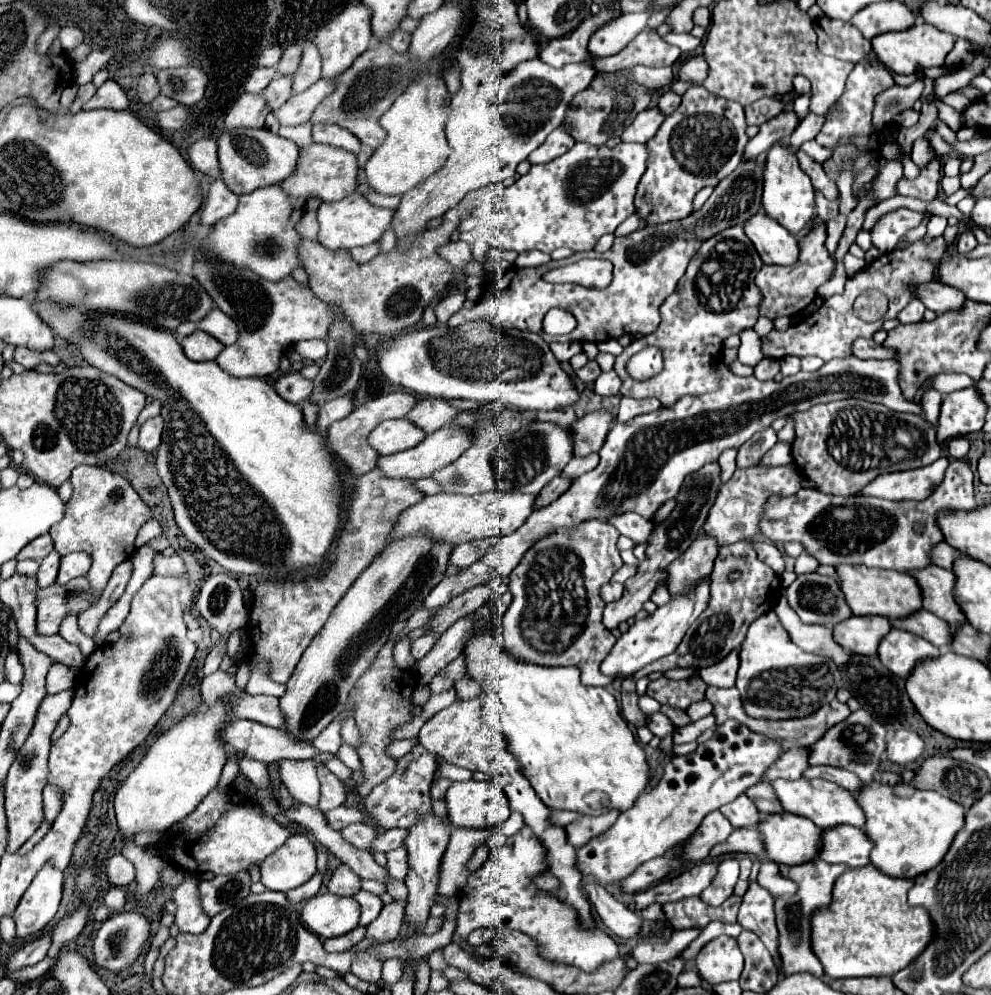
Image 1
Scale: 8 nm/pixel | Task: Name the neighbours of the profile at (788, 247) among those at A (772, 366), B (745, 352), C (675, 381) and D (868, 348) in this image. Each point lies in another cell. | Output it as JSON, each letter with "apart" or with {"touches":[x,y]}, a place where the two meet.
{"A":"apart","B":"apart","C":{"touches":[752,244]},"D":"apart"}

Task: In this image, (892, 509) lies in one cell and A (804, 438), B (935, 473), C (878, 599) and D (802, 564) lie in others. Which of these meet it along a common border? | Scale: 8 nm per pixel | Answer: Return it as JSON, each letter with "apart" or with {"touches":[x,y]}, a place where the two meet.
{"A":{"touches":[835,494]},"B":{"touches":[906,499]},"C":{"touches":[872,567]},"D":{"touches":[813,557]}}

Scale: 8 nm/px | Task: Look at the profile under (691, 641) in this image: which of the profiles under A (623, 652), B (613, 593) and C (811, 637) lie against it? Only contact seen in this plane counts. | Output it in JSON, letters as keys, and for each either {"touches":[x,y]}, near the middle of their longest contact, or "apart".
{"A":{"touches":[694,621]},"B":"apart","C":{"touches":[777,602]}}

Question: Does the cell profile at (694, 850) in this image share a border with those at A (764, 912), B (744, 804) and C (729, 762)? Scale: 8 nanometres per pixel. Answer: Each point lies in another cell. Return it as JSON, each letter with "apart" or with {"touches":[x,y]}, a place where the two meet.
{"A":"apart","B":{"touches":[726,818]},"C":{"touches":[701,822]}}

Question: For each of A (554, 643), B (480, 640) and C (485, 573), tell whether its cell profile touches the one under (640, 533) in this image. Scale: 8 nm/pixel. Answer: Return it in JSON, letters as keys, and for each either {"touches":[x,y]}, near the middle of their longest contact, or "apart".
{"A":{"touches":[612,527]},"B":"apart","C":{"touches":[628,511]}}

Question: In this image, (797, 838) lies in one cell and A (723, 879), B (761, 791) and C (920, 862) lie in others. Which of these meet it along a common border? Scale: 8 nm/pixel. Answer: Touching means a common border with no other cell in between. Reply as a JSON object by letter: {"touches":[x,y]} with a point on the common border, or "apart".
{"A":"apart","B":{"touches":[774,813]},"C":"apart"}

